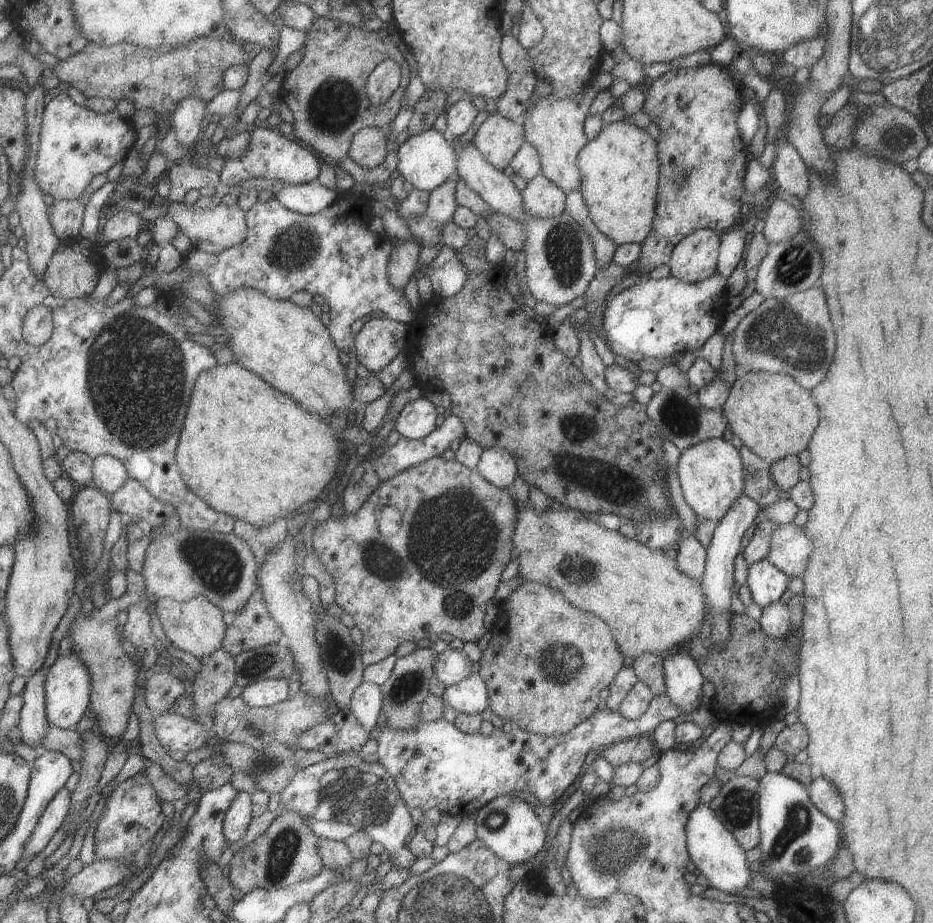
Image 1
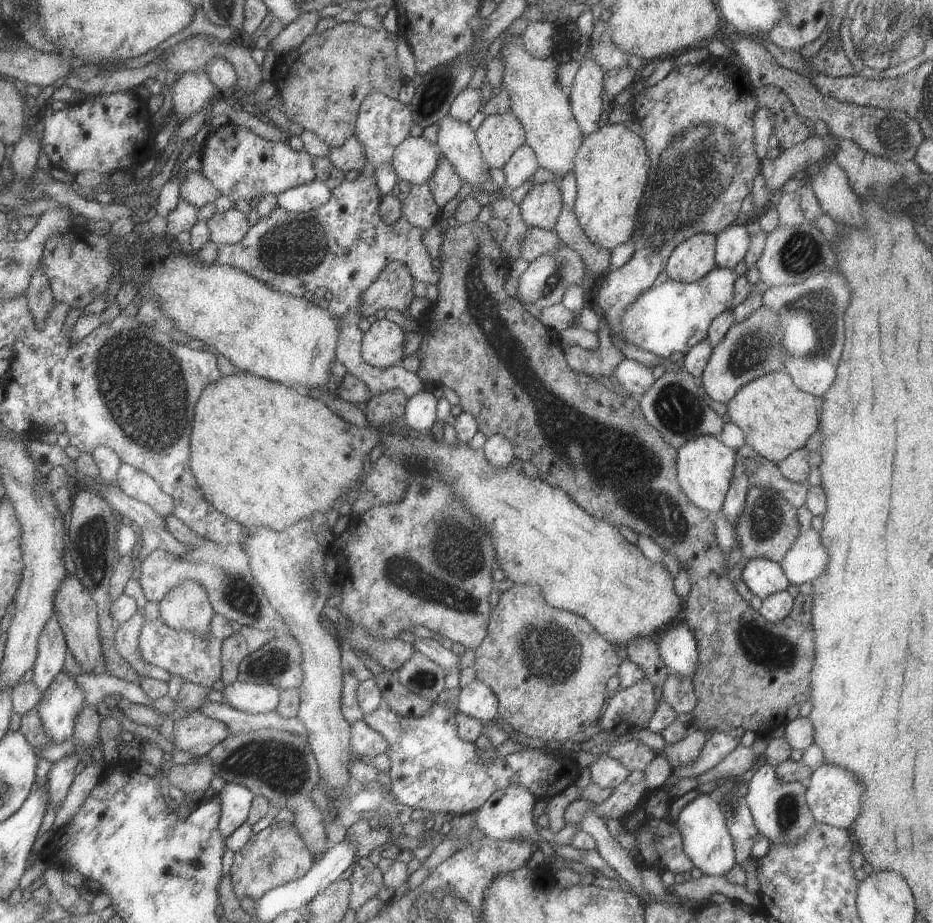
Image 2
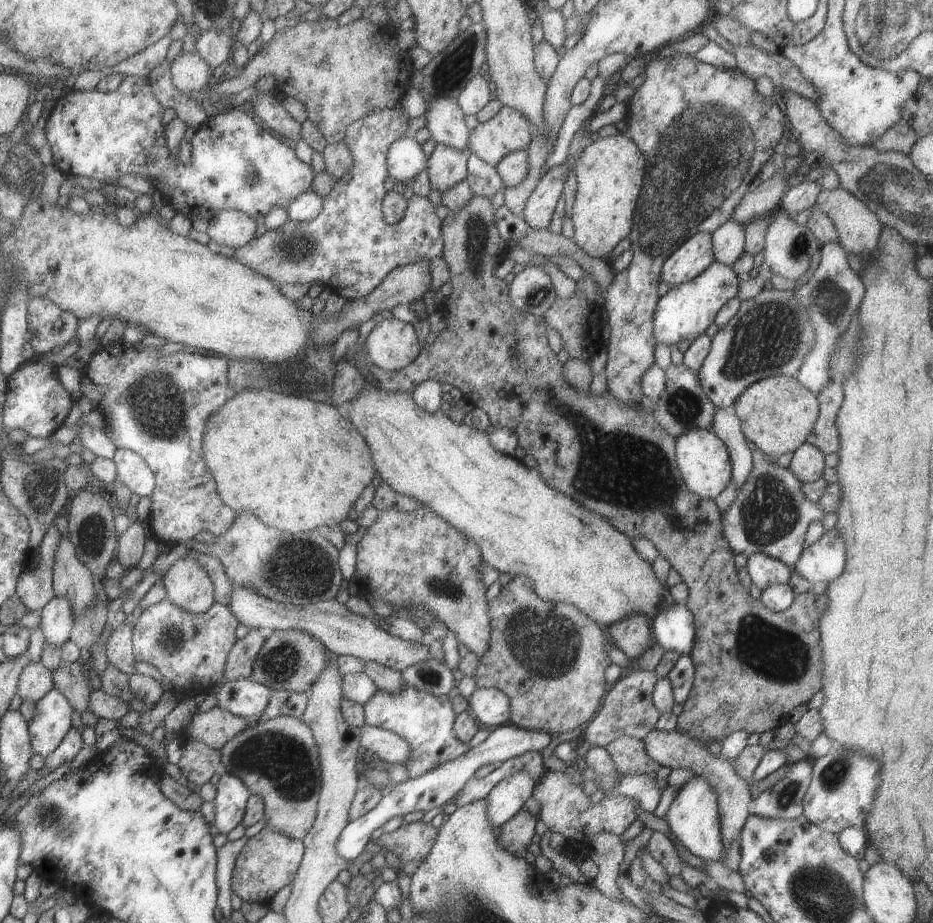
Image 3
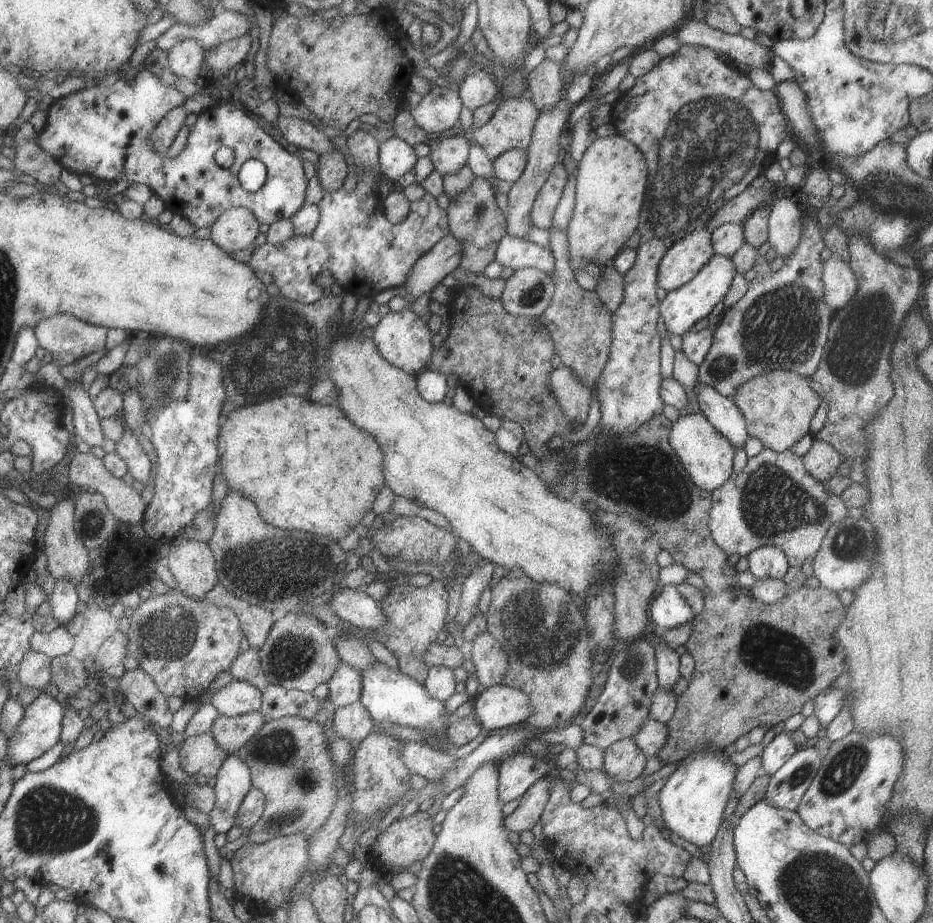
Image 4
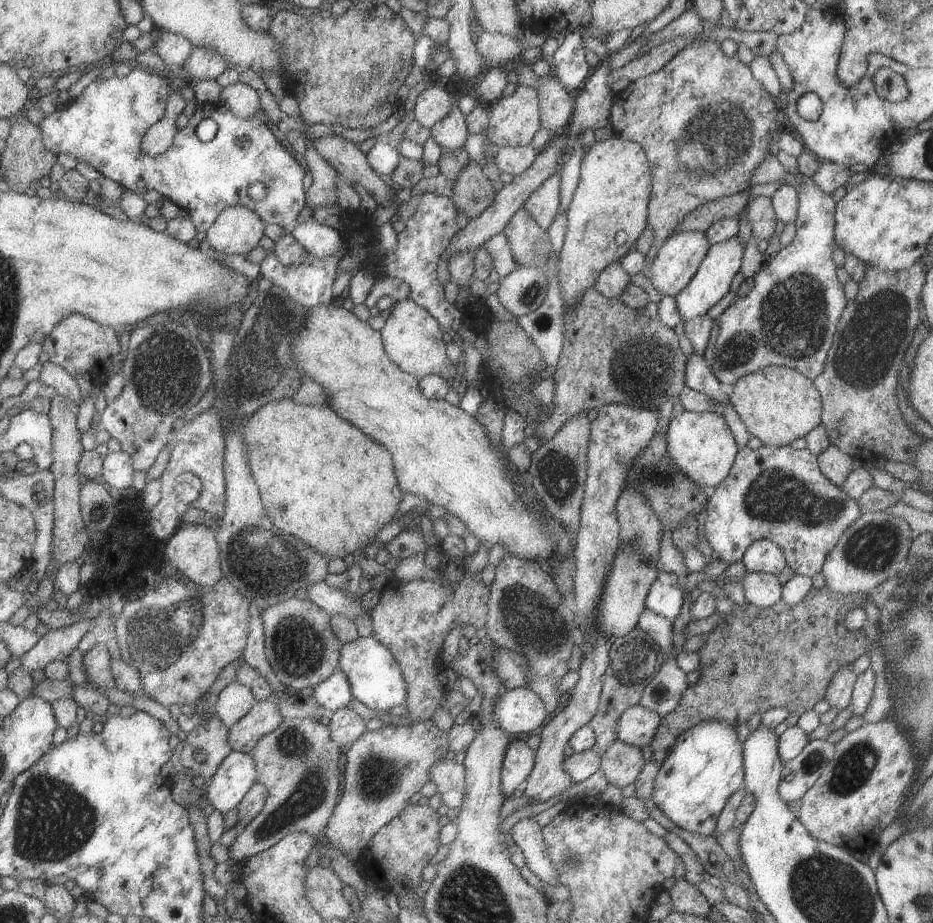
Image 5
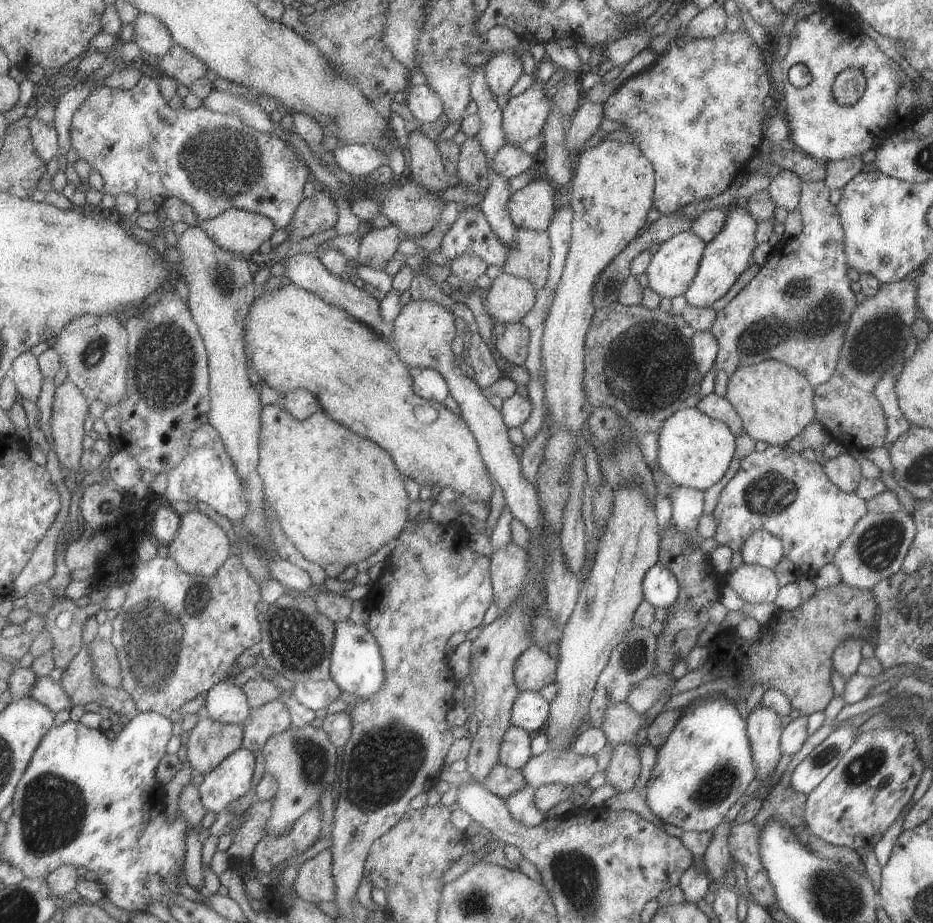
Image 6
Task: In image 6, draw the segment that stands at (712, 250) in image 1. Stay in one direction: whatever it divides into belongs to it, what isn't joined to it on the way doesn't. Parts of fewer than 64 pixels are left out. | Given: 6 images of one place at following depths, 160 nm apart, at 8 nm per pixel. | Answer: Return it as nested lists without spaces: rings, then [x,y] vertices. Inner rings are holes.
[[[681,231],[664,240],[659,249],[650,256],[649,264],[645,269],[647,286],[660,297],[669,299],[673,296],[684,296],[698,269],[700,258],[706,243],[691,231]]]

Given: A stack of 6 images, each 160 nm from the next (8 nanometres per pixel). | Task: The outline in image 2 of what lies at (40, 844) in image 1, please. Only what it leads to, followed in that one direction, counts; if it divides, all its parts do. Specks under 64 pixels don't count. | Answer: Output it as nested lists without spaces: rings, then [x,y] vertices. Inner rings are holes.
[[[71,753],[51,763],[46,778],[48,779],[49,795],[54,812],[65,797],[67,788],[69,788],[74,777],[73,770],[75,770],[75,765],[78,762],[77,755]]]

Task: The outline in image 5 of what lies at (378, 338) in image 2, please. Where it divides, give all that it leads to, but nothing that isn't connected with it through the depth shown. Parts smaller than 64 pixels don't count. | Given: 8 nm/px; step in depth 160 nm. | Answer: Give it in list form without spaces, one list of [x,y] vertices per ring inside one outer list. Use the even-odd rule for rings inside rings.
[[[411,299],[395,302],[379,332],[388,359],[402,371],[414,376],[416,382],[425,375],[437,375],[450,383],[457,376],[456,365],[445,355],[446,344],[441,339],[443,331],[440,324]]]

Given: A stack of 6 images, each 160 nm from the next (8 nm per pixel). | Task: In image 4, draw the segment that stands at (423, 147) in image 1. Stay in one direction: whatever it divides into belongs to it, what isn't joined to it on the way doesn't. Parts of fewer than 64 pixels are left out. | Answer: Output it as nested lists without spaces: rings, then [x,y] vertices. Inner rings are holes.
[[[396,136],[378,144],[378,172],[386,176],[388,182],[405,174],[417,159],[413,147]]]

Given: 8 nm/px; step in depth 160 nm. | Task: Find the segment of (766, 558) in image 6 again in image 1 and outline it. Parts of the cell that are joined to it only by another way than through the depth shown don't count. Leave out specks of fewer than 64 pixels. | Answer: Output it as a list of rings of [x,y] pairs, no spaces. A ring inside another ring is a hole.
[[[765,559],[749,565],[746,582],[755,602],[761,608],[778,600],[784,592],[789,578]]]

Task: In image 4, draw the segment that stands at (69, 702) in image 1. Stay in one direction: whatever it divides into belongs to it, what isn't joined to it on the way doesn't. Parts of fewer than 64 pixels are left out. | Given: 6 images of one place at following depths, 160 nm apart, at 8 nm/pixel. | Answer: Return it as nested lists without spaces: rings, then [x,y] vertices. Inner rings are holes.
[[[43,692],[31,704],[28,704],[24,708],[22,719],[15,727],[13,736],[7,740],[8,760],[11,766],[21,763],[25,766],[59,741],[63,715],[63,707],[53,697]]]

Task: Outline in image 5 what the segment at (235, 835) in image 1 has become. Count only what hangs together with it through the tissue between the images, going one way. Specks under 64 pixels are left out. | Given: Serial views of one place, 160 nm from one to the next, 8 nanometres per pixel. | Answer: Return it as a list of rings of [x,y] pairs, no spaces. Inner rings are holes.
[[[232,750],[209,779],[204,795],[214,810],[223,816],[239,804],[253,786],[255,776],[255,761],[251,753]]]

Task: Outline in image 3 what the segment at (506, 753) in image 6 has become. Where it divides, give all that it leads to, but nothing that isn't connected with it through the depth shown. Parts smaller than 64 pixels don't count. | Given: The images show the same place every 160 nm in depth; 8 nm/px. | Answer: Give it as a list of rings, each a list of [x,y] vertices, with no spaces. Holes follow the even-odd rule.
[[[519,771],[494,784],[486,799],[487,818],[496,830],[523,808],[535,783],[531,775]]]

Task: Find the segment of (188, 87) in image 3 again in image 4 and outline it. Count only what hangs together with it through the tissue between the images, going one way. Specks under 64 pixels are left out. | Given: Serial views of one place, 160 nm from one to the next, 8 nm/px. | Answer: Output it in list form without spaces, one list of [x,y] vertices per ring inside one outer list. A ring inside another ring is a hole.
[[[181,39],[174,47],[166,50],[168,66],[175,76],[201,81],[204,66],[204,48],[193,39]]]

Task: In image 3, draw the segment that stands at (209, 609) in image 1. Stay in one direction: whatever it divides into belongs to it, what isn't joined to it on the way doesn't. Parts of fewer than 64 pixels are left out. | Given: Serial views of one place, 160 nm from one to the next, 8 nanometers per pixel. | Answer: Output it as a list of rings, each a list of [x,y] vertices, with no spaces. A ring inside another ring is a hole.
[[[193,555],[174,561],[162,581],[166,598],[190,613],[201,614],[214,603],[212,580]]]

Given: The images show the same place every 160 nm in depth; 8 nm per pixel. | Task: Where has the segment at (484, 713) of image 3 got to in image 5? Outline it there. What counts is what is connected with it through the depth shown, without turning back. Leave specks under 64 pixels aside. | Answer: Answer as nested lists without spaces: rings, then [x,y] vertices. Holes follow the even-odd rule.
[[[527,687],[503,690],[492,709],[492,719],[508,734],[533,732],[548,717],[544,702]]]

